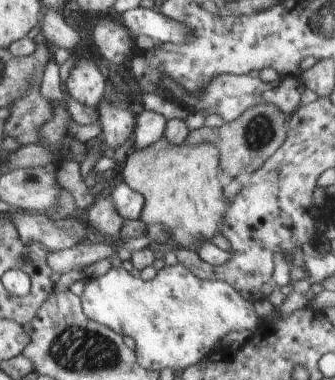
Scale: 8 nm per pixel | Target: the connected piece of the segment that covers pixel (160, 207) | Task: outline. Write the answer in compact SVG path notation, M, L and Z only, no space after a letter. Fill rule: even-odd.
M161 136L156 142L138 150L132 150L125 161L118 169L121 181L125 182L136 192L142 193L145 198L145 205L140 217L147 225L161 225L169 229L191 229L193 239L191 243L199 240L209 240L219 233L219 226L222 224L222 217L225 216L225 207L229 200L223 195L223 187L219 181L219 148L212 143L205 142L199 145L172 144L165 136Z

